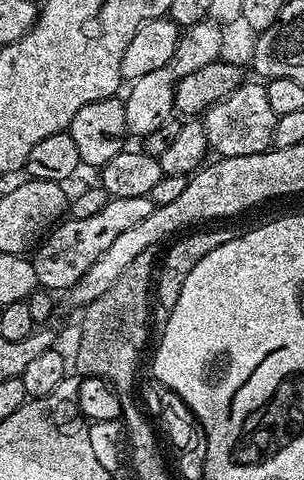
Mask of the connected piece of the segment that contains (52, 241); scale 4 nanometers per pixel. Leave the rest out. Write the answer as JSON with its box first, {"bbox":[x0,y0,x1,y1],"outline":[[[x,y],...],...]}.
{"bbox":[31,195,153,293],"outline":[[[147,195],[123,197],[122,199],[110,199],[99,213],[92,214],[91,217],[78,220],[69,217],[58,222],[41,239],[39,246],[31,255],[38,284],[50,293],[68,292],[69,288],[75,285],[75,281],[79,281],[79,277],[83,277],[83,273],[87,273],[87,269],[91,269],[91,265],[95,265],[95,261],[99,261],[99,257],[103,257],[103,253],[111,245],[111,241],[115,241],[115,237],[119,237],[119,233],[123,233],[125,230],[131,229],[131,225],[143,221],[143,217],[148,217],[153,208],[153,202]]]}

